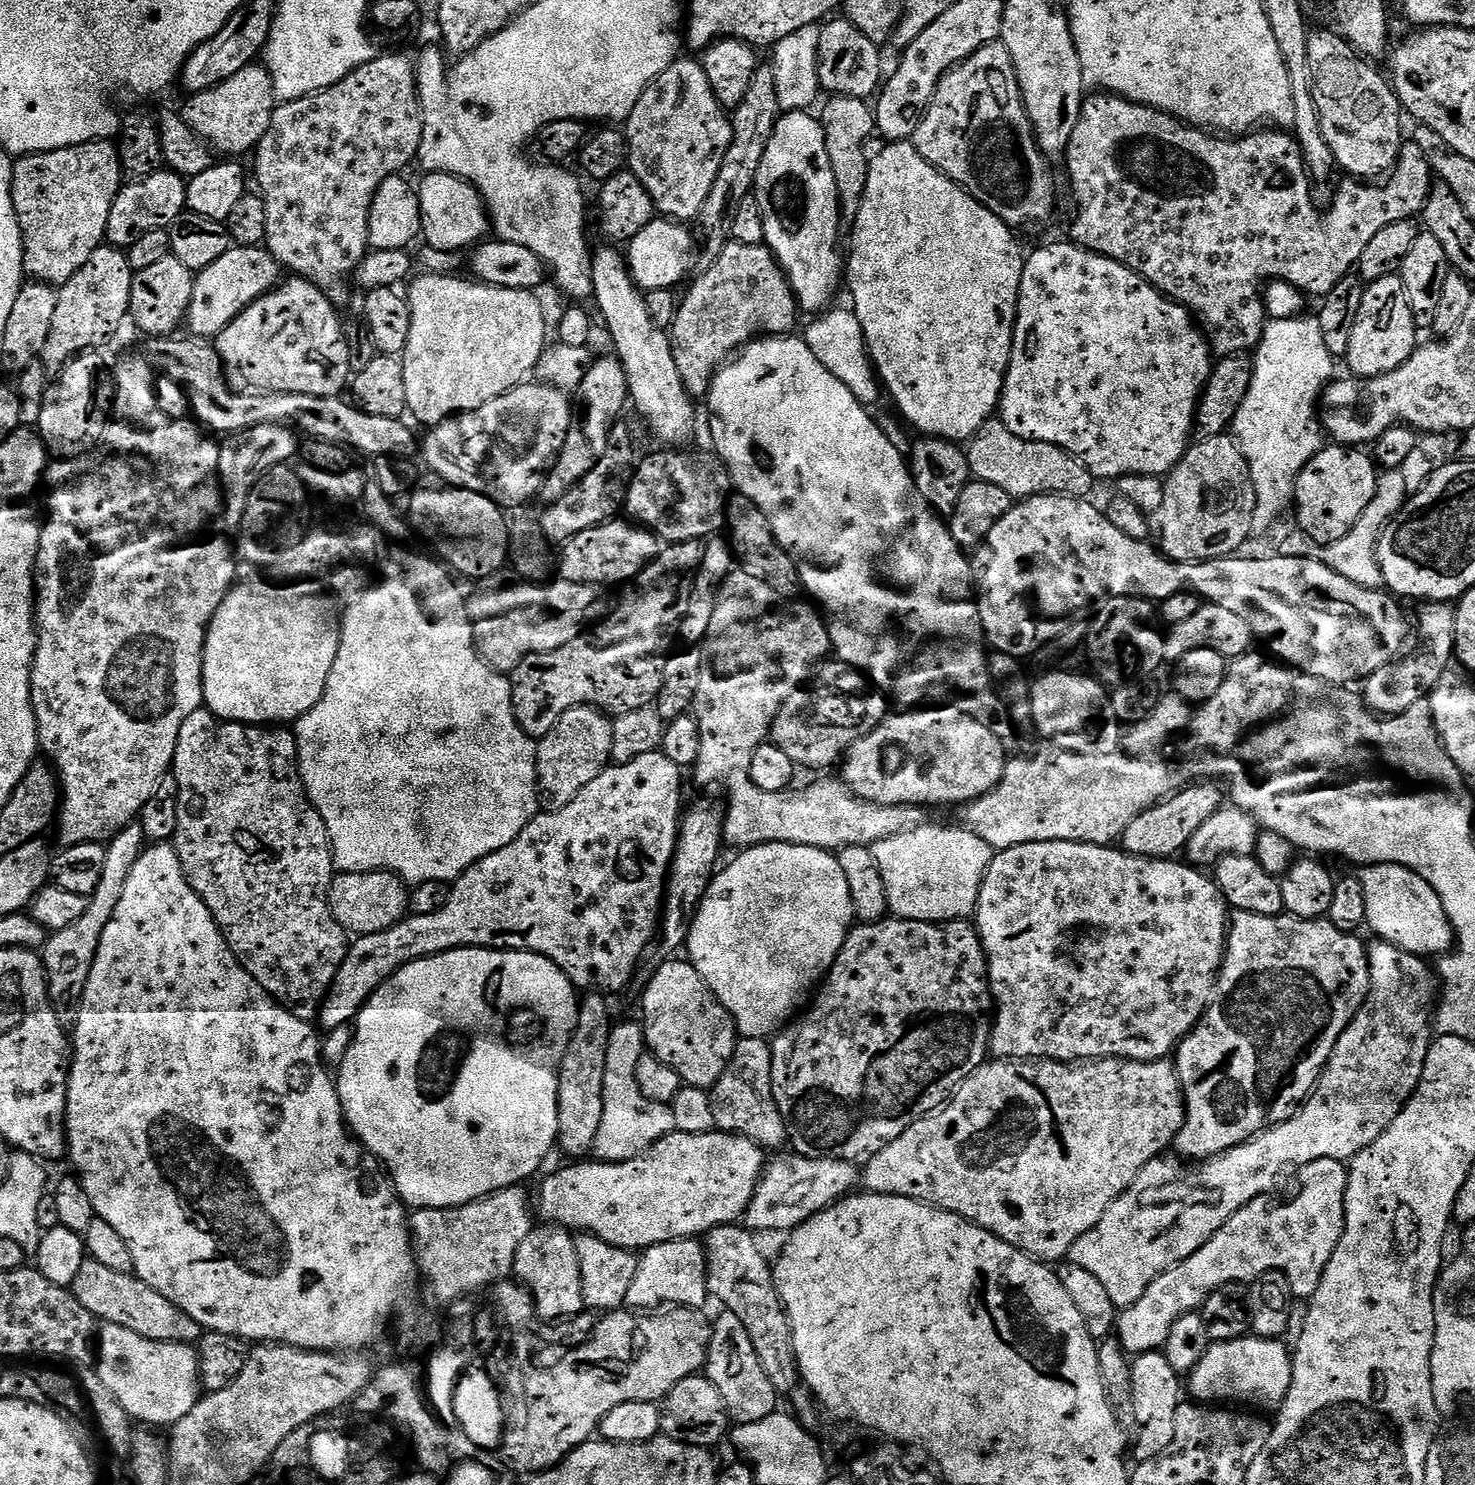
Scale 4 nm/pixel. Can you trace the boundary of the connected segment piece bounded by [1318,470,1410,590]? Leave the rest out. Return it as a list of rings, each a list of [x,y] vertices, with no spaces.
[[[1400,470],[1381,471],[1376,477],[1374,498],[1370,498],[1370,506],[1362,510],[1362,518],[1354,522],[1350,534],[1346,534],[1346,538],[1338,538],[1338,542],[1330,542],[1319,549],[1318,559],[1323,564],[1363,588],[1380,590],[1385,587],[1382,566],[1378,566],[1378,542],[1388,523],[1403,510],[1404,503],[1408,501],[1410,487],[1408,488],[1408,480],[1402,473]]]

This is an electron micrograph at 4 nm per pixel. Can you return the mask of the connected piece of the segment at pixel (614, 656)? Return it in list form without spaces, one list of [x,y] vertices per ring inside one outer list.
[[[691,540],[690,542],[678,542],[677,544],[661,547],[660,553],[658,553],[658,555],[656,555],[655,558],[631,580],[627,587],[623,589],[623,591],[625,590],[624,601],[622,601],[609,616],[607,613],[603,619],[591,625],[581,636],[574,638],[574,642],[566,642],[566,646],[558,646],[558,650],[532,653],[532,655],[527,656],[527,658],[512,671],[510,674],[512,682],[512,705],[514,706],[516,721],[520,723],[525,734],[533,738],[544,736],[555,726],[558,722],[558,718],[562,714],[566,714],[566,710],[570,710],[571,708],[591,706],[599,708],[601,712],[607,714],[609,717],[615,718],[622,714],[630,714],[630,710],[642,710],[643,708],[655,705],[658,694],[662,690],[662,674],[664,673],[664,667],[666,666],[670,653],[673,651],[672,640],[674,644],[680,631],[680,624],[686,618],[686,606],[690,606],[690,594],[694,590],[696,575],[702,566],[704,545],[705,541],[703,540]]]

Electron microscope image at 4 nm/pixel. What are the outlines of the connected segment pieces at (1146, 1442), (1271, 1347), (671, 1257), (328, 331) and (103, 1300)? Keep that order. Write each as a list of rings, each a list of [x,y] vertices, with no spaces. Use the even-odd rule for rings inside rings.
[[[1163,1351],[1143,1352],[1132,1360],[1132,1381],[1134,1382],[1134,1452],[1137,1461],[1158,1458],[1166,1446],[1174,1439],[1174,1414],[1182,1402],[1180,1396],[1181,1373],[1166,1362]]]
[[[1255,1334],[1243,1336],[1234,1342],[1212,1342],[1206,1354],[1202,1354],[1202,1362],[1198,1362],[1196,1369],[1190,1373],[1190,1380],[1193,1401],[1231,1402],[1256,1410],[1276,1410],[1290,1390],[1292,1352],[1283,1339],[1267,1340]]]
[[[699,1239],[662,1242],[643,1249],[638,1262],[638,1274],[634,1274],[634,1282],[626,1294],[629,1309],[660,1310],[665,1306],[703,1309],[704,1303],[709,1303],[709,1300],[708,1259]]]
[[[303,278],[288,279],[277,284],[271,292],[267,292],[265,296],[258,298],[250,306],[246,306],[242,310],[242,314],[238,314],[238,318],[234,318],[234,322],[230,322],[230,326],[226,326],[226,330],[222,330],[214,338],[214,347],[217,354],[220,355],[220,361],[224,367],[224,377],[228,379],[228,385],[236,389],[237,392],[255,390],[256,392],[289,392],[290,394],[306,394],[307,396],[340,396],[343,393],[343,388],[345,391],[349,387],[350,377],[353,373],[350,370],[350,354],[346,351],[344,324],[336,317],[337,305],[333,304],[313,281]]]
[[[86,1258],[81,1268],[74,1275],[70,1291],[97,1321],[114,1326],[126,1326],[126,1330],[134,1330],[134,1334],[142,1334],[142,1338],[150,1338],[154,1342],[170,1342],[171,1344],[195,1345],[202,1335],[202,1329],[186,1310],[182,1310],[170,1298],[162,1298],[158,1290],[146,1286],[135,1274],[118,1274],[118,1270],[106,1270],[102,1262],[94,1262]]]

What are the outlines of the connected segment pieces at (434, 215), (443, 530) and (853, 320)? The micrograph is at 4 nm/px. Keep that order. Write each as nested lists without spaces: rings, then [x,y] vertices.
[[[430,172],[418,184],[420,193],[420,231],[423,243],[440,252],[456,252],[481,243],[489,235],[490,217],[480,193],[466,180],[459,180],[445,172]]]
[[[435,482],[436,484],[421,483],[412,492],[412,511],[410,513],[410,524],[416,528],[436,547],[435,555],[453,573],[461,572],[464,576],[469,576],[472,582],[485,580],[487,576],[497,575],[500,568],[509,563],[508,558],[508,525],[509,521],[504,520],[505,513],[499,504],[489,496],[483,496],[477,492],[471,492],[465,488],[454,488],[451,484]]]
[[[845,307],[846,309],[835,308],[817,315],[813,319],[816,321],[807,328],[806,333],[803,333],[802,339],[810,346],[814,356],[851,390],[860,404],[872,408],[880,396],[882,397],[882,385],[868,353],[865,332],[862,324],[858,322],[855,311],[849,310],[847,307]]]

